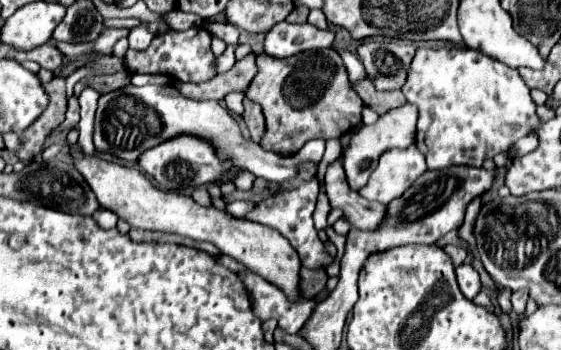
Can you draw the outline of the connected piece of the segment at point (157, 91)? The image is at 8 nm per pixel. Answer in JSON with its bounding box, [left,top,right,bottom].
[94,85,326,183]

